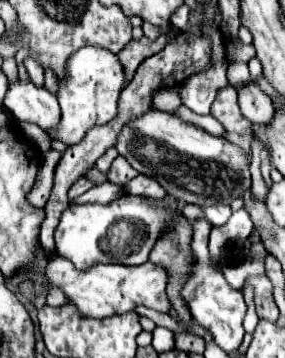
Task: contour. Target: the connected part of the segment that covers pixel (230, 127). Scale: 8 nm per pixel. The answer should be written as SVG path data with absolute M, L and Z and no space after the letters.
M234 86L218 90L216 100L212 104L212 116L220 120L228 132L236 132L240 136L252 136L252 124L240 112L238 92Z

